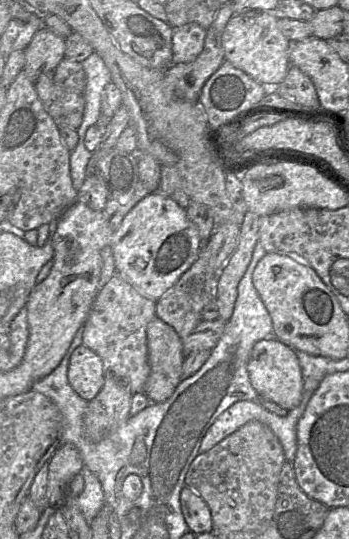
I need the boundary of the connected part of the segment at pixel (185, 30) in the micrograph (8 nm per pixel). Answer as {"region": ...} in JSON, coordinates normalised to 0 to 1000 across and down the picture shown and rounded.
{"region":[[[559,41],[496,54],[493,119],[559,113],[582,93],[590,56]]]}

